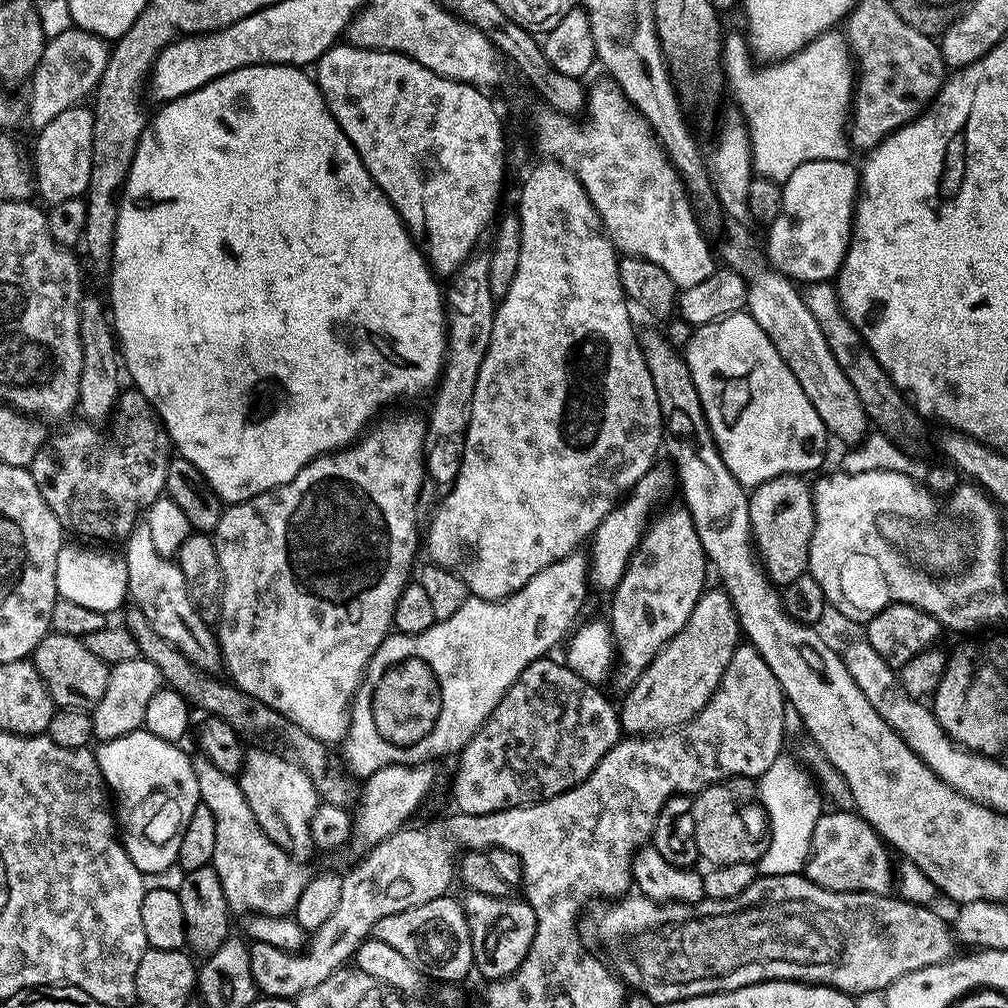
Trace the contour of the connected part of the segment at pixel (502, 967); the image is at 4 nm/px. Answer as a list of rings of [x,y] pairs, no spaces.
[[[465,891],[463,895],[462,903],[470,930],[472,963],[475,971],[480,971],[488,982],[514,974],[514,970],[522,966],[526,954],[530,954],[530,942],[534,942],[536,919],[527,899],[512,900],[511,895],[494,898],[490,894],[470,891]]]

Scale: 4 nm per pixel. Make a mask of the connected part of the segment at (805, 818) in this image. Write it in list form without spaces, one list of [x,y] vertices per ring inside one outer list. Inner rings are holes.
[[[782,754],[774,760],[766,774],[758,777],[758,795],[768,817],[770,835],[768,849],[758,861],[758,872],[762,876],[803,873],[812,848],[812,835],[818,818],[822,815],[820,792],[814,781],[789,754]]]

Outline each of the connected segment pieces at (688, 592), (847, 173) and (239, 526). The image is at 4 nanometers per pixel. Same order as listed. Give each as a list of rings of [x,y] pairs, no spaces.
[[[677,506],[673,512],[664,512],[655,517],[644,529],[644,536],[640,545],[633,550],[624,571],[624,577],[616,584],[612,596],[612,616],[610,627],[614,645],[614,681],[620,690],[627,690],[634,686],[636,679],[650,666],[650,662],[686,626],[686,618],[694,614],[694,606],[698,598],[706,590],[704,579],[710,576],[708,555],[702,550],[702,542],[698,542],[698,530],[694,530],[694,522],[687,508]]]
[[[847,159],[845,160],[826,160],[826,161],[812,161],[802,162],[795,170],[794,174],[782,184],[784,193],[782,194],[782,210],[778,214],[778,218],[774,218],[774,222],[767,229],[768,232],[768,252],[766,251],[766,259],[777,272],[787,276],[793,282],[801,282],[805,285],[809,284],[823,284],[831,281],[838,273],[844,264],[844,255],[848,249],[848,244],[852,240],[852,217],[856,215],[856,197],[860,190],[860,174],[857,165],[850,164]]]
[[[396,412],[393,416],[381,415],[361,435],[360,439],[355,441],[347,448],[341,448],[334,452],[327,452],[324,456],[316,456],[309,464],[302,466],[302,470],[298,470],[298,474],[294,474],[294,478],[290,478],[290,482],[286,482],[282,486],[272,488],[269,492],[258,494],[254,498],[244,500],[241,504],[229,504],[224,509],[224,513],[218,518],[218,526],[212,536],[214,546],[218,550],[218,566],[222,566],[222,574],[224,575],[224,590],[220,593],[220,619],[218,621],[218,639],[220,641],[220,658],[222,661],[223,671],[226,673],[227,679],[236,687],[241,688],[246,694],[250,694],[254,698],[258,698],[258,702],[266,702],[266,706],[270,706],[280,716],[285,716],[290,722],[294,722],[294,726],[298,726],[302,730],[306,730],[306,734],[310,734],[314,738],[321,740],[323,744],[329,746],[339,745],[343,741],[344,735],[348,733],[348,713],[352,706],[352,698],[356,695],[360,679],[364,676],[364,668],[370,662],[370,658],[374,654],[374,650],[378,650],[380,643],[387,638],[393,631],[394,625],[392,615],[396,609],[398,598],[402,594],[405,584],[409,583],[412,572],[412,562],[416,558],[416,543],[421,543],[422,536],[416,533],[416,507],[422,504],[422,493],[426,483],[426,473],[424,471],[424,430],[426,420],[423,415],[419,416],[416,412]]]

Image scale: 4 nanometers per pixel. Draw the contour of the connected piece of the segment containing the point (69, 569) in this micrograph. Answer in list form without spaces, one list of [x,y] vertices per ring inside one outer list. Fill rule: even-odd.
[[[84,542],[76,543],[80,544],[65,543],[58,554],[58,566],[56,567],[57,597],[62,600],[69,600],[70,602],[78,602],[78,606],[86,606],[86,610],[94,610],[95,612],[103,612],[105,614],[111,614],[111,612],[116,611],[119,613],[129,599],[128,575],[126,574],[126,562],[123,555],[116,553],[115,556],[114,553],[107,552],[104,549],[107,547],[104,546],[89,546]]]

